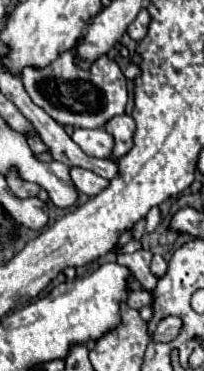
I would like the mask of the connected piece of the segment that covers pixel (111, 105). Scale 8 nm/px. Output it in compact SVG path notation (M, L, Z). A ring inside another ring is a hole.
M76 49L64 51L54 63L46 67L24 67L22 83L30 99L42 107L56 123L64 127L80 127L80 129L96 129L104 127L112 117L122 115L128 103L128 87L126 77L116 59L108 55L98 57L90 63L88 69L76 65Z

